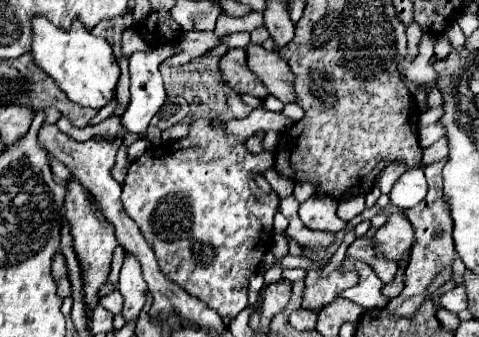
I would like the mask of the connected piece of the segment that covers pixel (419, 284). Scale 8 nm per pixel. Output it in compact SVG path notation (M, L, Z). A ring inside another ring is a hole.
M442 158L430 166L424 166L424 174L428 180L428 194L418 206L406 210L406 216L414 226L414 244L410 250L410 264L408 264L406 276L404 276L404 280L406 280L404 290L394 300L390 300L386 306L396 316L412 316L418 310L418 306L424 302L424 294L426 294L426 288L432 282L432 278L440 270L444 270L448 264L452 264L452 260L456 256L454 240L452 240L452 216L448 212L448 202L444 200L444 194L442 194L442 168L444 168L446 160L448 158Z

